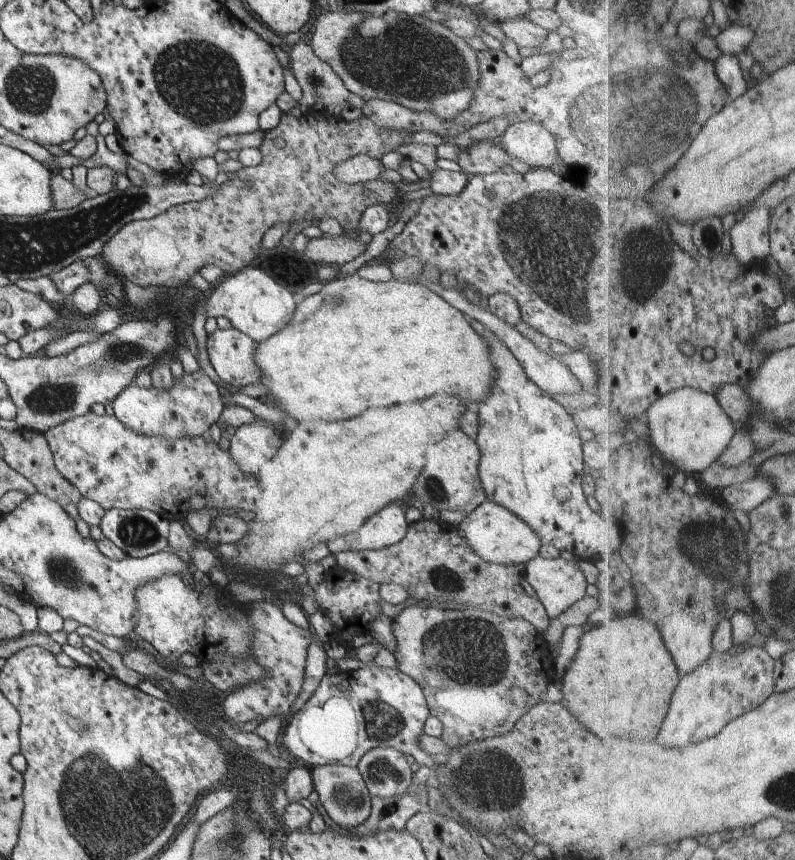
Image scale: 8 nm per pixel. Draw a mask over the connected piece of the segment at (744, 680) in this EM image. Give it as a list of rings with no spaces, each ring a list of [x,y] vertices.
[[[750,646],[740,653],[713,653],[704,666],[683,676],[675,692],[672,712],[660,734],[660,742],[668,746],[698,744],[720,734],[739,716],[759,709],[776,693],[779,680],[776,676],[776,662],[777,659],[766,648],[758,646]]]

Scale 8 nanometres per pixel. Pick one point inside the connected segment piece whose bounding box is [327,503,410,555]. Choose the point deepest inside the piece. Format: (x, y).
(385, 528)

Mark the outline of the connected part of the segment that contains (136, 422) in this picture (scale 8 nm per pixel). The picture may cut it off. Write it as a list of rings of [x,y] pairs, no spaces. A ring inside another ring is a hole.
[[[205,372],[183,375],[180,380],[174,381],[170,390],[158,390],[154,386],[140,388],[135,382],[130,383],[112,402],[115,417],[130,430],[144,436],[182,440],[206,435],[223,410],[221,394]]]

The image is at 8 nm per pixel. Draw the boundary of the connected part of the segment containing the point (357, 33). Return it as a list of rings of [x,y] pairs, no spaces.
[[[390,9],[372,15],[323,11],[316,18],[311,46],[314,54],[330,65],[346,88],[360,98],[398,102],[410,110],[434,112],[442,120],[454,120],[460,112],[469,108],[480,80],[477,51],[463,38],[458,38],[446,26],[442,26],[441,22],[429,20],[424,15],[410,16]]]

